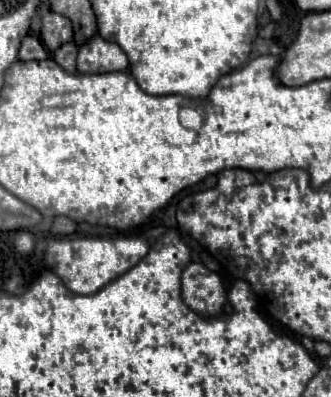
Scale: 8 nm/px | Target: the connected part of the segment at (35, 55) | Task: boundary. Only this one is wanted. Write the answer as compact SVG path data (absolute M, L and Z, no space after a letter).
M25 36L23 42L21 42L19 58L21 58L21 60L47 60L47 58L49 58L49 52L47 52L47 48L41 44L39 38L35 38L35 36Z

